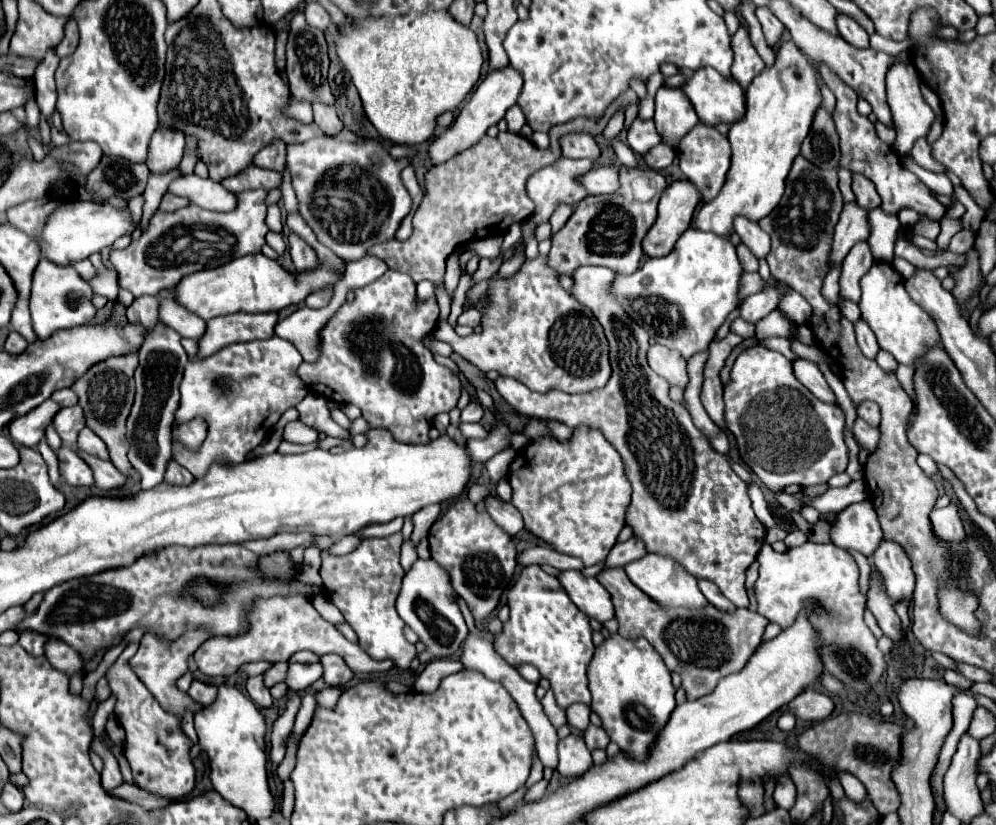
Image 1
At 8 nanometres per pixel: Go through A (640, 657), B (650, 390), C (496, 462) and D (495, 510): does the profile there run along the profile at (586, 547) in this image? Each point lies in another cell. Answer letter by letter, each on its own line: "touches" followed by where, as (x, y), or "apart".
A: apart
B: touches (621, 460)
C: touches (510, 463)
D: touches (519, 512)

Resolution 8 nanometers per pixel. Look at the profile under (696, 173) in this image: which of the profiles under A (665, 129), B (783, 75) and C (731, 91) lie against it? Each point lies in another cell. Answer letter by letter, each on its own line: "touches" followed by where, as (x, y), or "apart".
A: touches (684, 135)
B: touches (726, 172)
C: touches (706, 124)

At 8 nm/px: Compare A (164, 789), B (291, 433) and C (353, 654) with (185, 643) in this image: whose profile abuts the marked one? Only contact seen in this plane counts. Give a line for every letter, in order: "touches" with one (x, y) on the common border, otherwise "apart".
A: touches (147, 687)
B: apart
C: touches (199, 645)

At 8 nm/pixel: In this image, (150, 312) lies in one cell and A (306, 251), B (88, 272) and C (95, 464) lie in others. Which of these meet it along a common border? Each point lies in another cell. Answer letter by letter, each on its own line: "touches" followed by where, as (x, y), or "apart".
A: apart
B: apart
C: apart

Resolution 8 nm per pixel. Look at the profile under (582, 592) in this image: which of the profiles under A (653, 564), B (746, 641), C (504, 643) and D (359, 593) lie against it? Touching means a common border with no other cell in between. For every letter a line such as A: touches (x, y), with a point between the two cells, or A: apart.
A: apart
B: touches (610, 594)
C: touches (571, 599)
D: apart

